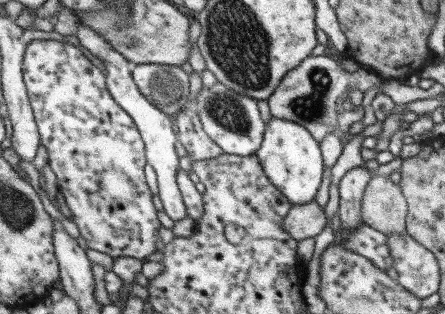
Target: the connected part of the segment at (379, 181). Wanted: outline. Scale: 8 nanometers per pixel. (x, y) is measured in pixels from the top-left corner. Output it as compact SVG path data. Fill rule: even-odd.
M372 176L361 198L361 221L384 235L406 233L407 204L400 187L389 177Z

